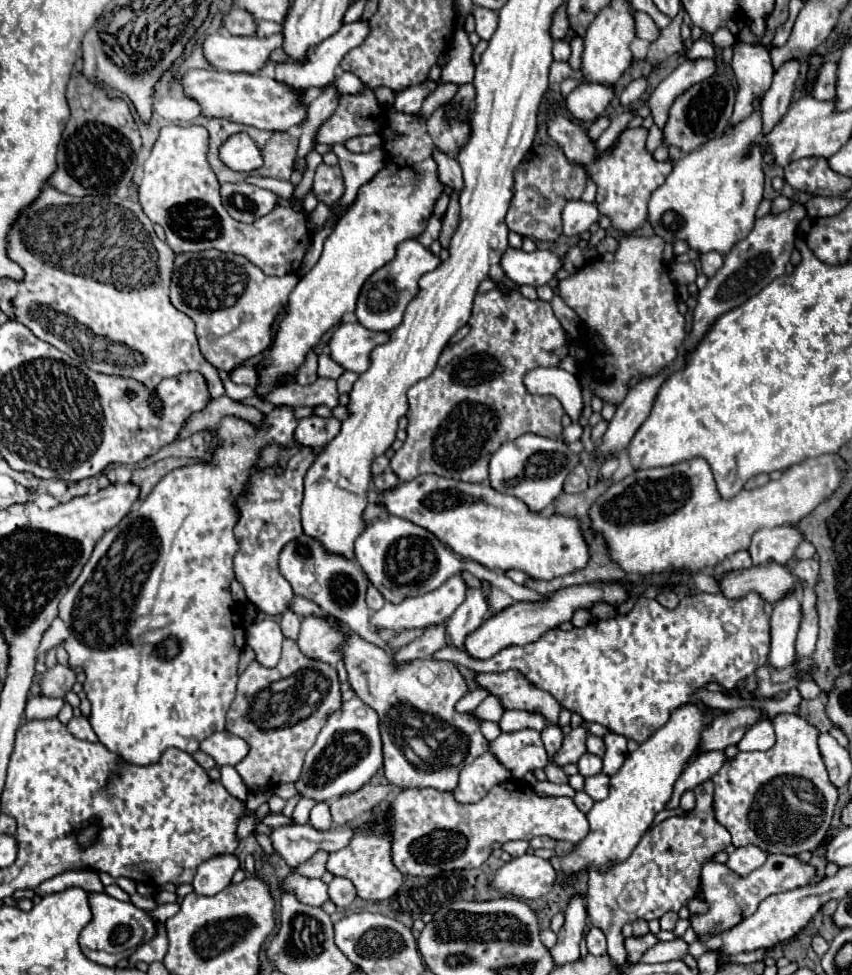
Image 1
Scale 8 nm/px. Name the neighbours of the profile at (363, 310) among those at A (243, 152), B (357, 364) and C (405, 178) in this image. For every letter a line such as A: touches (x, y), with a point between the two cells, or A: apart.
A: apart
B: touches (370, 328)
C: touches (379, 268)

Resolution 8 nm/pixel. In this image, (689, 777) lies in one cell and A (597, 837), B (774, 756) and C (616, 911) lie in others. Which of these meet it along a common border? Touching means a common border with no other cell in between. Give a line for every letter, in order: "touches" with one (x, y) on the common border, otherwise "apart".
A: touches (678, 779)
B: touches (718, 769)
C: touches (702, 782)

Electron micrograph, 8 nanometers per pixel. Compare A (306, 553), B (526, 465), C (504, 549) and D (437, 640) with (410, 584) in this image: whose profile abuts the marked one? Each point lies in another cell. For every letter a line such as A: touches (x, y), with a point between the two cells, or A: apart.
A: touches (361, 570)
B: apart
C: touches (430, 532)
D: apart

